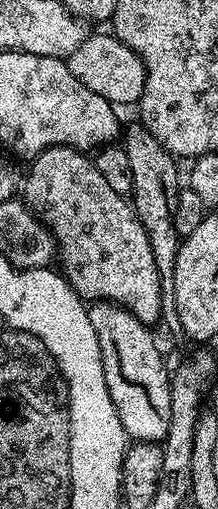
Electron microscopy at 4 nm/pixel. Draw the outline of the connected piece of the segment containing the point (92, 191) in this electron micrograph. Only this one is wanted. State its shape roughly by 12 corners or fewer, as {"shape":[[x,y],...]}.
{"shape":[[84,151],[32,157],[23,200],[86,302],[162,319],[132,203]]}

